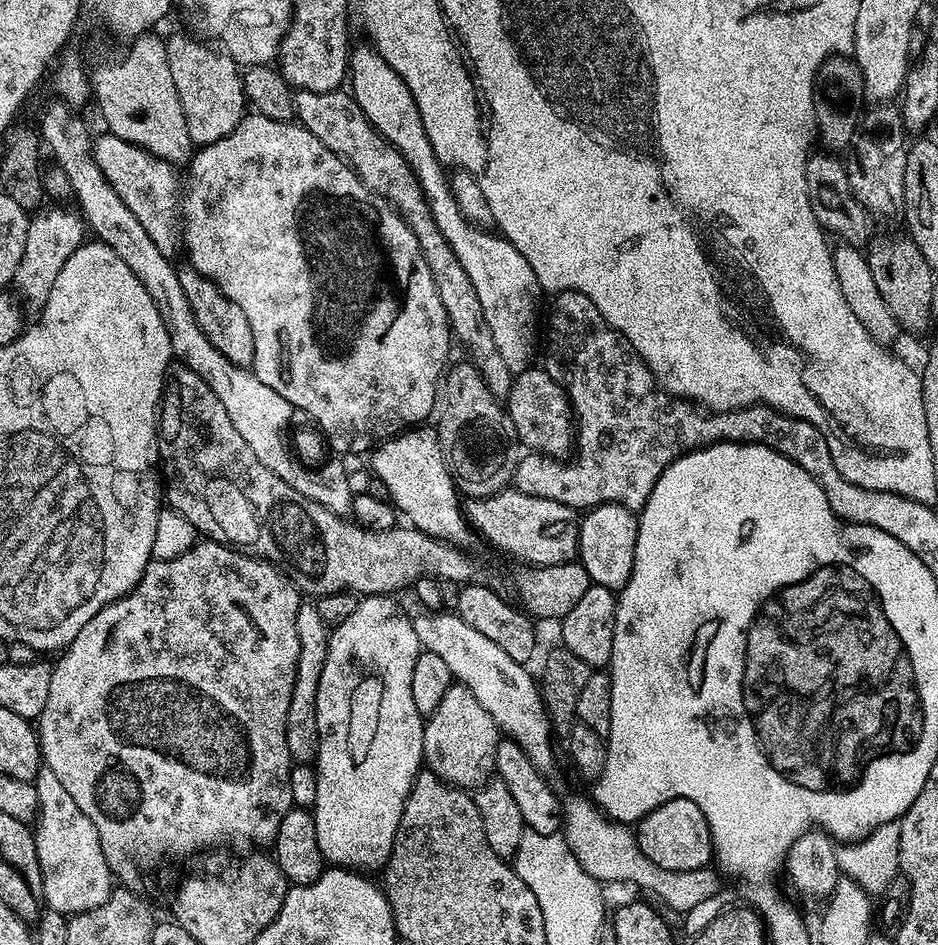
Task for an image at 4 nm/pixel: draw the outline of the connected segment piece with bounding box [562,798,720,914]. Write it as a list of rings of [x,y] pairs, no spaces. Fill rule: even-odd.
[[[574,798],[563,805],[562,835],[580,862],[580,866],[601,883],[628,882],[660,896],[667,907],[681,914],[709,901],[720,888],[720,878],[713,867],[694,871],[662,870],[641,852],[635,833],[617,821],[609,821],[591,799]]]

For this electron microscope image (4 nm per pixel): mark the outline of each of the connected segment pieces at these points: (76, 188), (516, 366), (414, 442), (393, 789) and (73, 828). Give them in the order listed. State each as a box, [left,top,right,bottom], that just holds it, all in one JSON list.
[[39,102,222,380],[349,47,541,374],[371,426,474,546],[314,594,426,874],[33,766,114,916]]

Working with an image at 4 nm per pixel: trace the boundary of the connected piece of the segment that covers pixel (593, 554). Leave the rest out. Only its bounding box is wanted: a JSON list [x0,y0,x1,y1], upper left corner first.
[578,504,638,590]

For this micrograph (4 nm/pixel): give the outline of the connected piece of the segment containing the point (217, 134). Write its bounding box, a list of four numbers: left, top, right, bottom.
[167,36,246,145]

